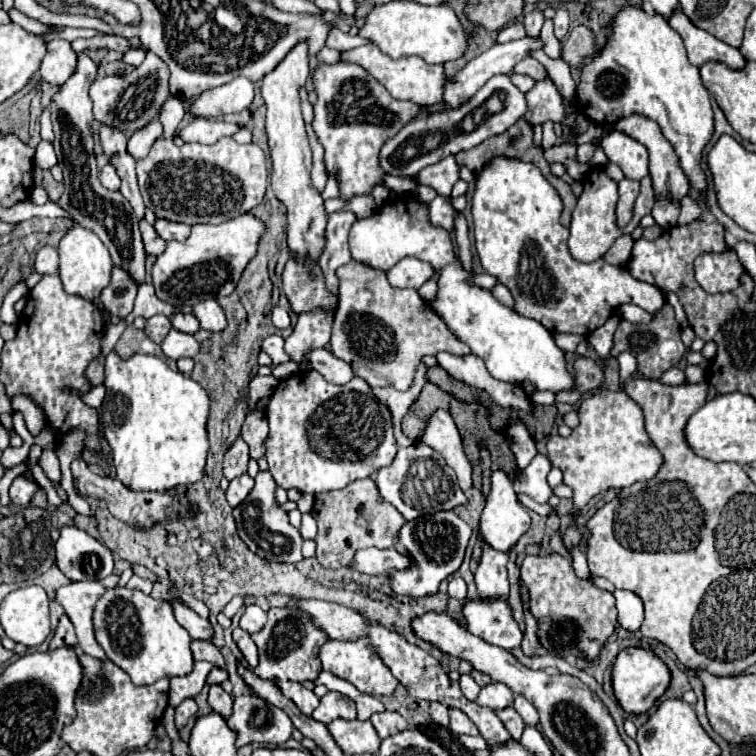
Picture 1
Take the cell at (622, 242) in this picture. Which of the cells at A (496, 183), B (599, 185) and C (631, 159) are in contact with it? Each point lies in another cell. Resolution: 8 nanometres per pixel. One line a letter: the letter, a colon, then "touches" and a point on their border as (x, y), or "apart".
A: touches (612, 264)
B: touches (614, 242)
C: apart

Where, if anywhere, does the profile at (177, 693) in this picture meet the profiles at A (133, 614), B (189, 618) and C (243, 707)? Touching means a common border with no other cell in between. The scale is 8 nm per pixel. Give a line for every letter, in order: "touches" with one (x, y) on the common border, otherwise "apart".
A: touches (185, 673)
B: apart
C: apart

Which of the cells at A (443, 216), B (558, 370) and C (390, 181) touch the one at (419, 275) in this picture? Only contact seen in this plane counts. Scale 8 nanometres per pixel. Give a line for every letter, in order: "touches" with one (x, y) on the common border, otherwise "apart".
A: apart
B: touches (418, 259)
C: apart

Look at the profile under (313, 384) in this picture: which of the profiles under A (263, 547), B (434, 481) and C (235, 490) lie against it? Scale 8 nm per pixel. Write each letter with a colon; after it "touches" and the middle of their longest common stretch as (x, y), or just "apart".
A: touches (272, 477)
B: touches (386, 465)
C: apart

